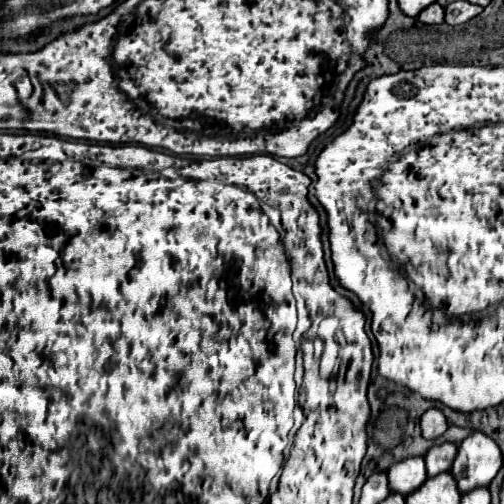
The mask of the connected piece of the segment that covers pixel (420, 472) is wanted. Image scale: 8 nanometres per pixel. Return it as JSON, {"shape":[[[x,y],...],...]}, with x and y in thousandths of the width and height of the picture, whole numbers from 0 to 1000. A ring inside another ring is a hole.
{"shape":[[[808,909],[780,921],[768,933],[768,956],[776,956],[776,976],[784,980],[815,980],[847,952],[839,909]]]}

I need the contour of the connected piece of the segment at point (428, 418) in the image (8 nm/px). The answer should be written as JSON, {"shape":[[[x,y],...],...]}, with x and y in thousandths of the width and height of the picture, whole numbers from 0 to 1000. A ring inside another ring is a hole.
{"shape":[[[867,810],[847,813],[835,825],[835,837],[831,841],[835,841],[835,865],[843,873],[863,873],[863,869],[871,869],[887,853],[887,833],[883,833],[879,817],[867,813]]]}

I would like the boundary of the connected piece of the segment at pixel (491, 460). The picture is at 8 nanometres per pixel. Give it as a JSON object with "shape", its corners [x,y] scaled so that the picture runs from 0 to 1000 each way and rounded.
{"shape":[[[938,857],[907,885],[907,905],[891,937],[911,956],[911,976],[927,980],[938,968],[970,964],[994,925],[998,909],[986,881],[970,865]]]}

